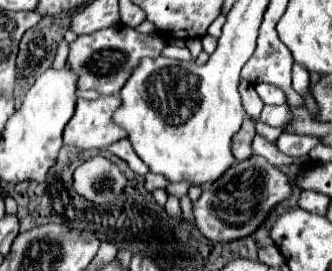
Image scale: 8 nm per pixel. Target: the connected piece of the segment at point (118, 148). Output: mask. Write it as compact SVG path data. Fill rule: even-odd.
M121 139L121 141L113 143L113 145L109 145L109 151L111 151L111 153L115 153L117 157L121 157L123 161L127 161L127 163L129 163L129 167L131 167L135 173L139 173L139 175L145 175L145 173L149 171L149 169L145 167L145 163L141 163L139 155L133 151L133 147L131 147L129 139Z

